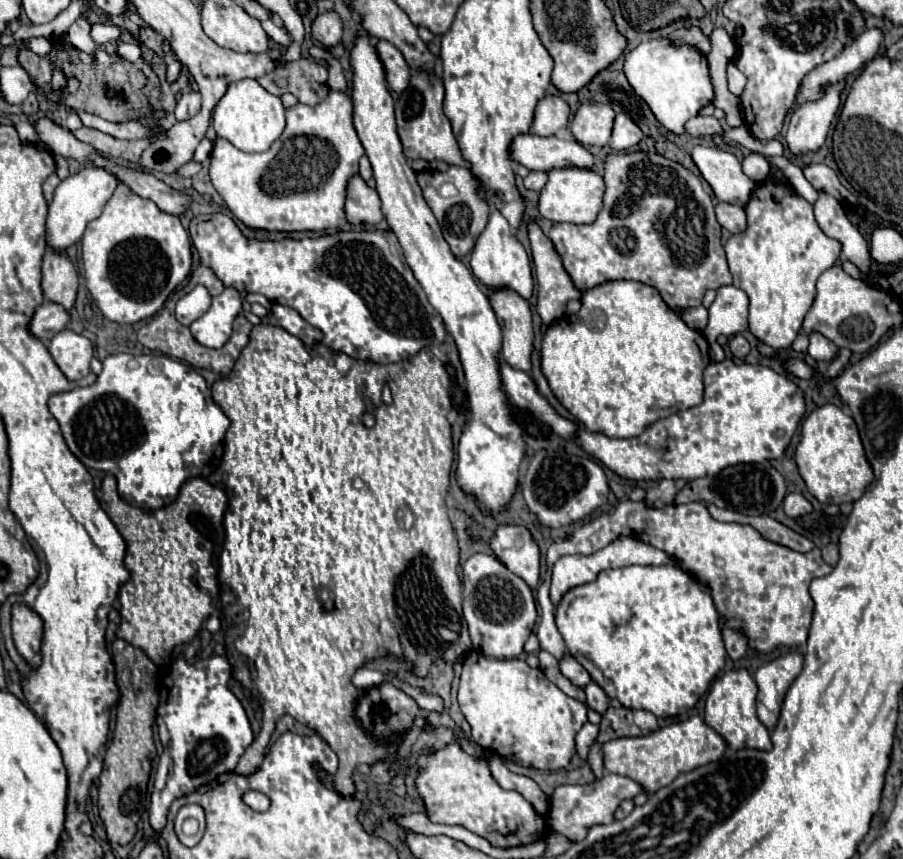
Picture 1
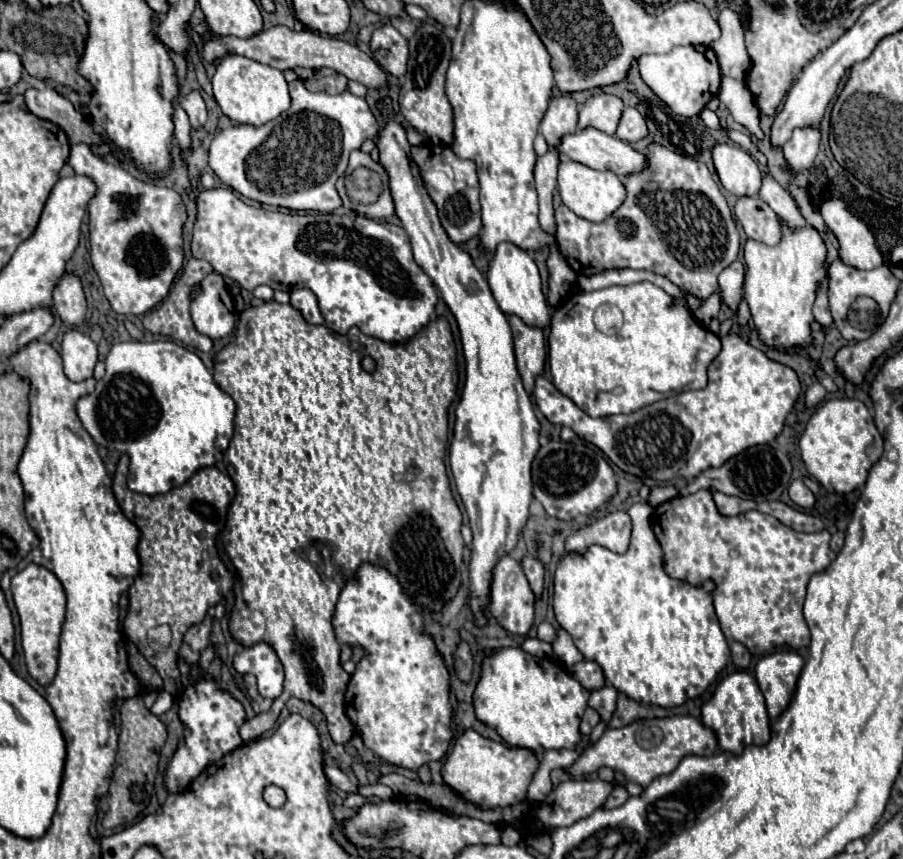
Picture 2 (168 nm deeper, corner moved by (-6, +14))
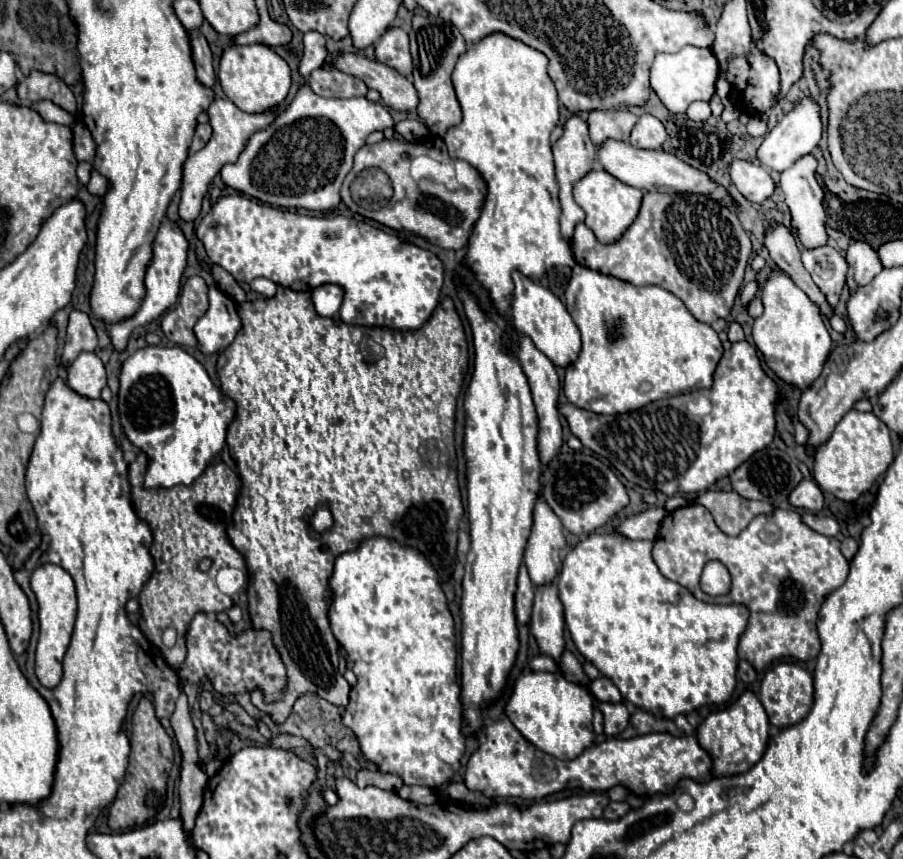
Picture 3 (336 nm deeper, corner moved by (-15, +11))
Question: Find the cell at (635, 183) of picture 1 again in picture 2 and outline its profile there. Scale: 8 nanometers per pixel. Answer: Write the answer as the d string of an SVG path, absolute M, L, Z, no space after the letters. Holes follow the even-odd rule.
M651 144L649 150L651 152L645 154L649 160L649 168L643 170L641 174L631 174L623 180L627 188L627 198L605 222L593 224L589 220L583 220L563 204L555 210L557 218L555 238L559 252L567 260L567 264L581 276L599 274L611 268L653 270L655 274L661 274L667 280L671 280L679 290L703 302L713 292L719 292L717 278L731 262L737 260L741 248L731 208L703 162L675 154L659 144Z

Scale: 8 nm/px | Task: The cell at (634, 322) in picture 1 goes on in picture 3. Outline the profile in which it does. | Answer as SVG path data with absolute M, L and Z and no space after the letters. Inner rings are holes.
M576 265L566 287L566 307L582 333L582 349L578 359L566 367L562 387L572 405L600 415L618 415L664 395L712 385L722 343L716 331L694 319L670 291L656 285L636 287ZM612 327L616 327L616 339L612 339ZM644 381L650 383L646 393L640 391Z

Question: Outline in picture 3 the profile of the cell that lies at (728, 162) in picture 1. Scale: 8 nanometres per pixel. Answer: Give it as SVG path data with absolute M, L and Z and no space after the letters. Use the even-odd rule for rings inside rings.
M742 159L730 163L730 177L738 191L752 203L762 203L774 193L774 179L762 165L754 165Z

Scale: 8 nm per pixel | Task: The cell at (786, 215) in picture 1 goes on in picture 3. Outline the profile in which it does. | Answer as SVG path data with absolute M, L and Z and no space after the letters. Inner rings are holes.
M782 271L772 273L768 281L762 285L760 299L764 305L764 313L754 321L752 337L756 347L762 351L768 367L786 383L800 387L802 391L820 375L826 357L830 353L830 335L824 327L824 319L820 315L820 307L808 299L796 283Z

